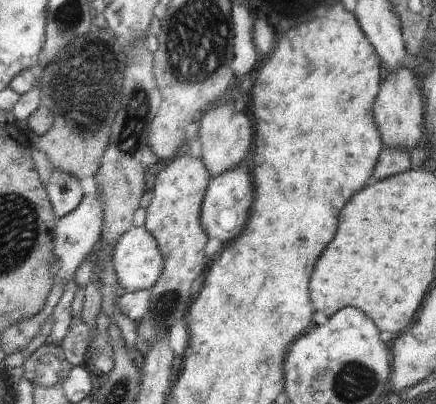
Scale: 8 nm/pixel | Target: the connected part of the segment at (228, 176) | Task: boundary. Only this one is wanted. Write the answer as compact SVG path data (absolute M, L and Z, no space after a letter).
M241 166L231 172L227 171L218 177L213 177L208 184L200 214L200 223L208 238L217 238L219 242L225 244L231 242L237 234L241 234L241 230L247 224L251 200L253 200L251 176Z

